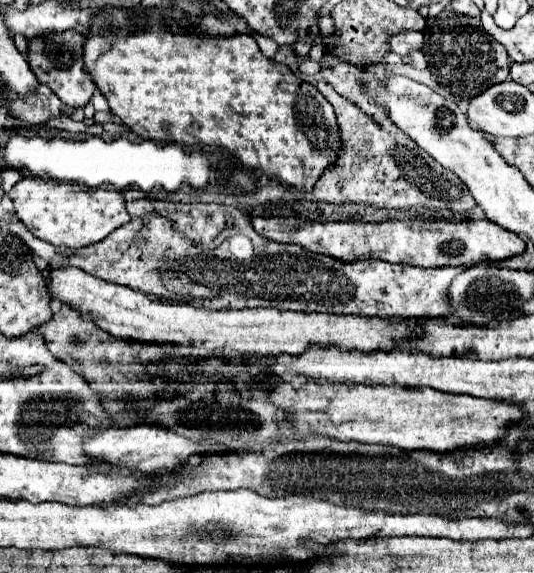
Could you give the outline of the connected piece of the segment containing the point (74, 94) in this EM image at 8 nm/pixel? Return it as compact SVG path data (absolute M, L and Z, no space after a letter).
M67 29L67 33L55 33L55 37L41 37L41 41L29 41L27 49L29 67L39 83L45 83L65 105L73 109L85 107L95 93L91 75L83 69L83 43L85 41L75 41L73 29Z

